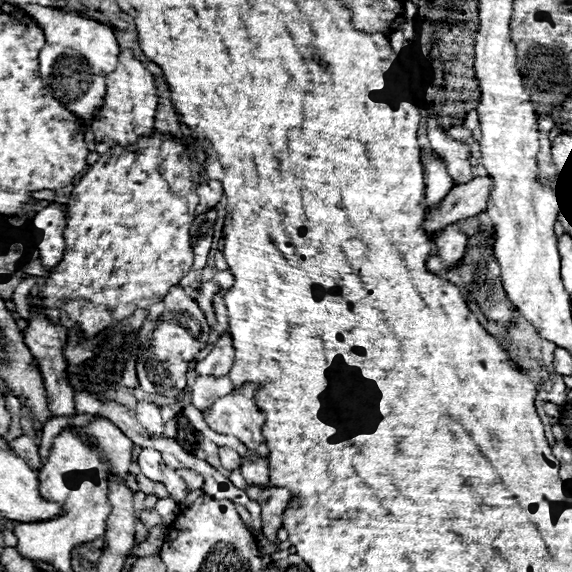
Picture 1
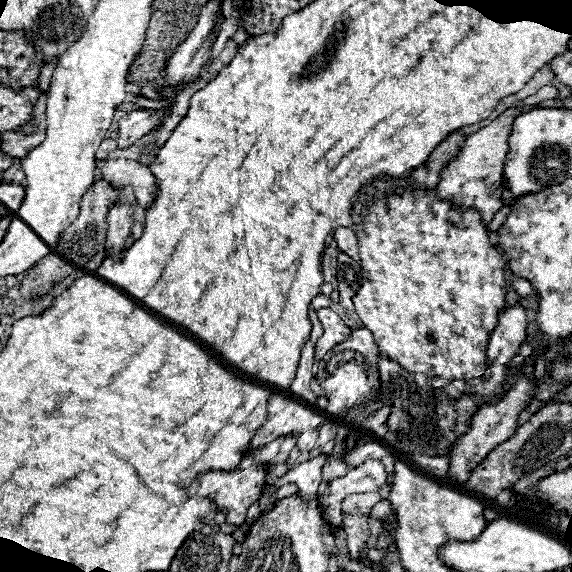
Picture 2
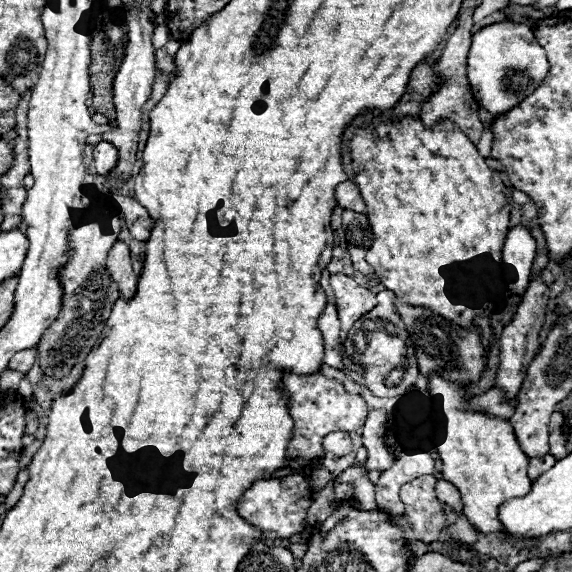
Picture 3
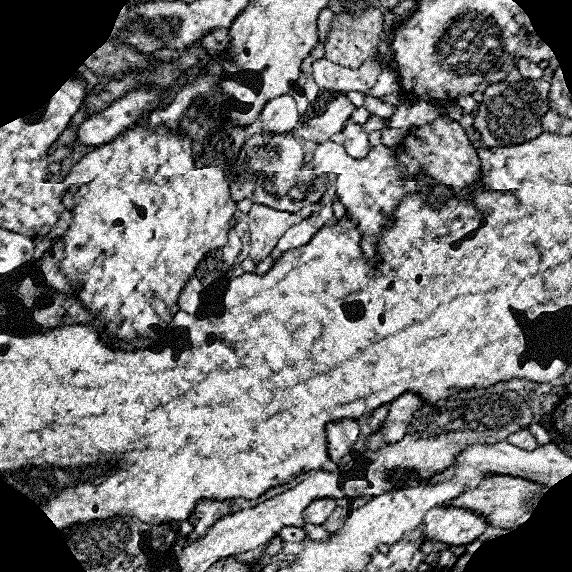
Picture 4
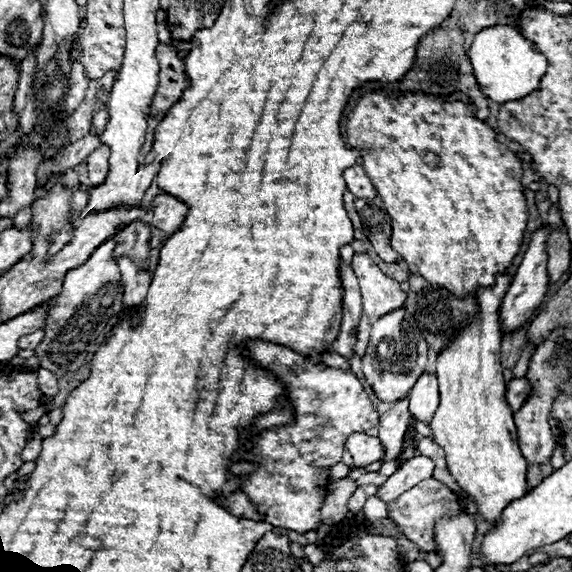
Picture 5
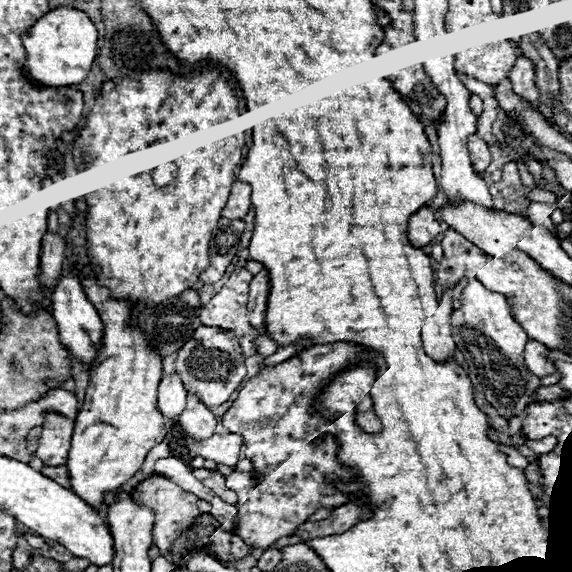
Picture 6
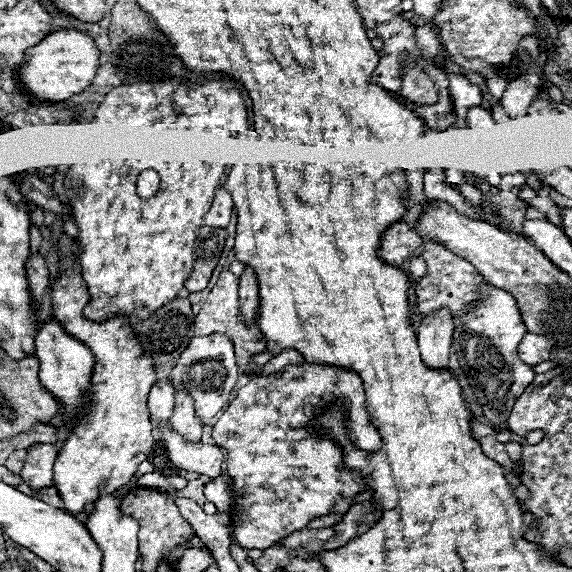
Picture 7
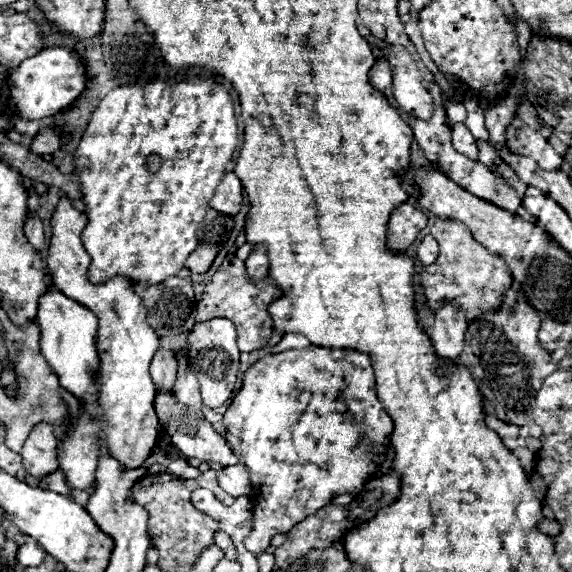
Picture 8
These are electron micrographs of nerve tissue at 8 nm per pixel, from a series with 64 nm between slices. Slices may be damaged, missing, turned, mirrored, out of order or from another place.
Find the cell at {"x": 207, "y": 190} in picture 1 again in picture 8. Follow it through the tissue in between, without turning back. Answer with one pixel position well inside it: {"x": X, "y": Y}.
{"x": 227, "y": 199}

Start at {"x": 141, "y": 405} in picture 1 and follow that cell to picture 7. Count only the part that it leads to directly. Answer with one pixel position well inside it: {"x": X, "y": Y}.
{"x": 160, "y": 398}

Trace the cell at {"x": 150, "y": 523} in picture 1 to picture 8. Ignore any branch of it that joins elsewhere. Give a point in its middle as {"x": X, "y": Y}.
{"x": 180, "y": 532}

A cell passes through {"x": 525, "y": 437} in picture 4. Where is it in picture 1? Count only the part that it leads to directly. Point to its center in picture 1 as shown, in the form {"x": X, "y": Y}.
{"x": 563, "y": 365}

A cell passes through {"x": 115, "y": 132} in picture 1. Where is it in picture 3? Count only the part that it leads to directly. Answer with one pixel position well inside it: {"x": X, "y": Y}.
{"x": 454, "y": 101}

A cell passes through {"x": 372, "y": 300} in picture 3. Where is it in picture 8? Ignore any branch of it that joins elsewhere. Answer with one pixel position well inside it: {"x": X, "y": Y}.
{"x": 231, "y": 294}

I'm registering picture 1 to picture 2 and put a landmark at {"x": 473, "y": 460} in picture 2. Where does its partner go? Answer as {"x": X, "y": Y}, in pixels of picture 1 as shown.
{"x": 51, "y": 379}

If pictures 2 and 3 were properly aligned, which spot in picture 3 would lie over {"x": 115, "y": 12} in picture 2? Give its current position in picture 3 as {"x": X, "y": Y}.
{"x": 62, "y": 47}

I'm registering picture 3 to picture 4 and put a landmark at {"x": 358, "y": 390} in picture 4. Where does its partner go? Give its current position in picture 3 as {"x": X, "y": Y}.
{"x": 169, "y": 264}

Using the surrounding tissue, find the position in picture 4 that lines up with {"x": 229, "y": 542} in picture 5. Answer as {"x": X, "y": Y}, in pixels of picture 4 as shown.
{"x": 518, "y": 170}

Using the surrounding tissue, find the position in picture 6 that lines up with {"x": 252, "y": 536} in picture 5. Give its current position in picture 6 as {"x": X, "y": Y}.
{"x": 320, "y": 550}

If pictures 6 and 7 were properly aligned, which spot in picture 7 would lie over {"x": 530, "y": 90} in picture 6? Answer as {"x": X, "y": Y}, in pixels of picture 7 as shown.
{"x": 534, "y": 62}

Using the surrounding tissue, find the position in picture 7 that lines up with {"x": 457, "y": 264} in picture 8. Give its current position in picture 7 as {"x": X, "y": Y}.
{"x": 447, "y": 282}

